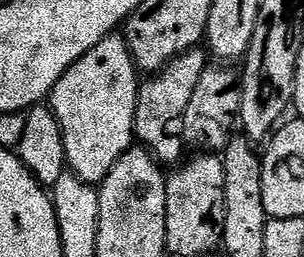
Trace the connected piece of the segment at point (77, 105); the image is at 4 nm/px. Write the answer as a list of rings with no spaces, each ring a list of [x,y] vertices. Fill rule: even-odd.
[[[121,35],[106,36],[99,44],[92,46],[84,58],[80,58],[56,82],[48,97],[48,107],[60,122],[66,151],[66,167],[85,184],[101,185],[103,178],[112,170],[114,163],[135,143],[134,119],[138,101],[140,73],[134,64],[125,39]]]

